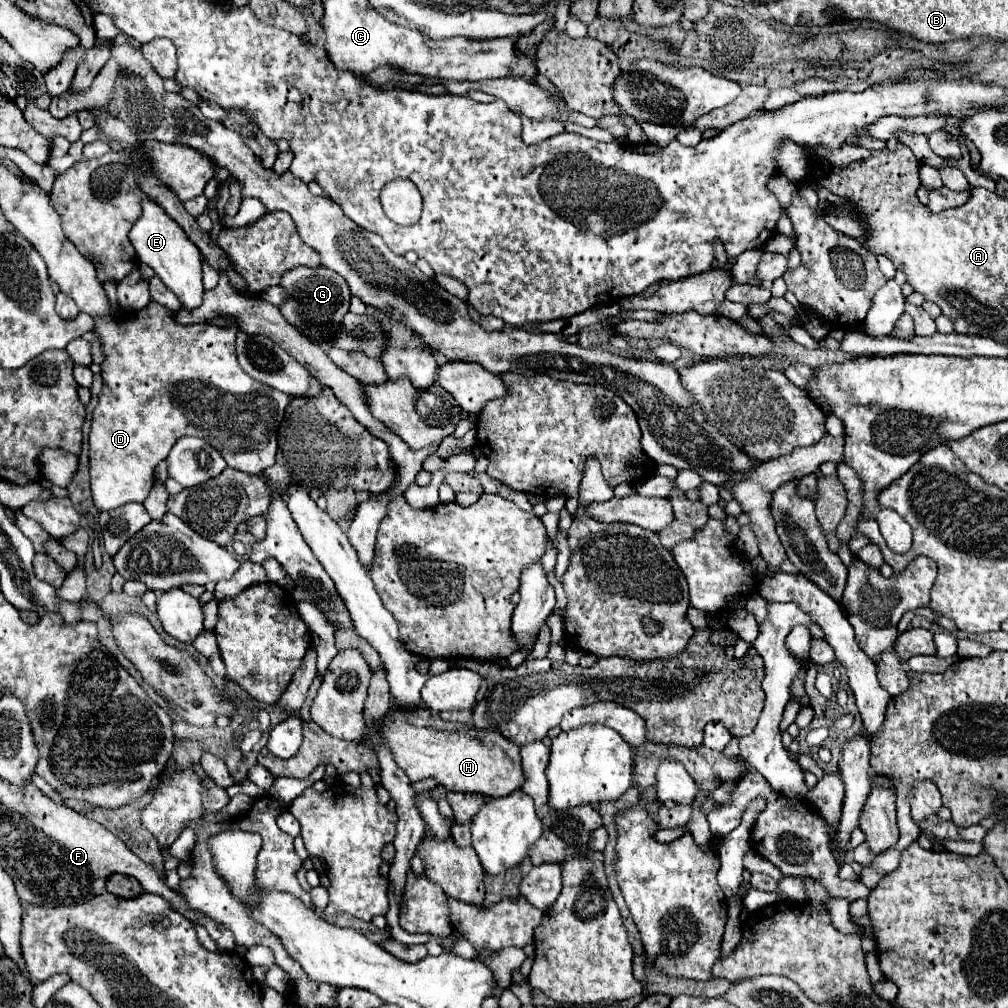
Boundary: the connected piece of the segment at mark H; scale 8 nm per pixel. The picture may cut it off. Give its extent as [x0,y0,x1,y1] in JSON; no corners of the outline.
[378,702,524,796]

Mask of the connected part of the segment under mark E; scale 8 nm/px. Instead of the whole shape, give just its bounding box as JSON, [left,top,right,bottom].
[128,200,202,308]

